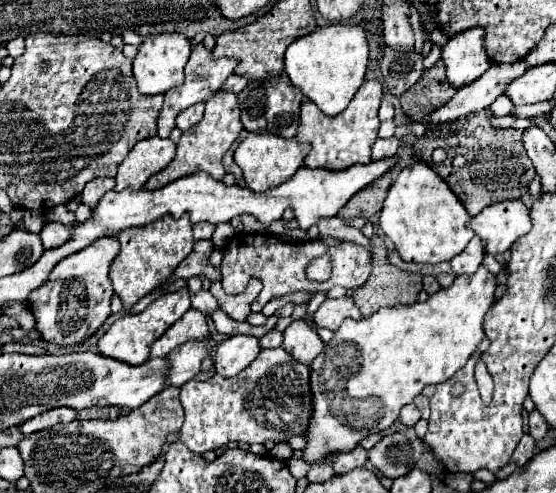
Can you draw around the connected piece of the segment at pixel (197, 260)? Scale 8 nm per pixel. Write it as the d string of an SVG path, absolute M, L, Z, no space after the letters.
M210 239L208 241L196 241L192 253L176 267L176 273L172 273L172 277L164 285L174 283L176 279L190 279L190 277L196 277L196 275L206 275L210 281L220 279L220 271L208 265L210 253L212 253Z

